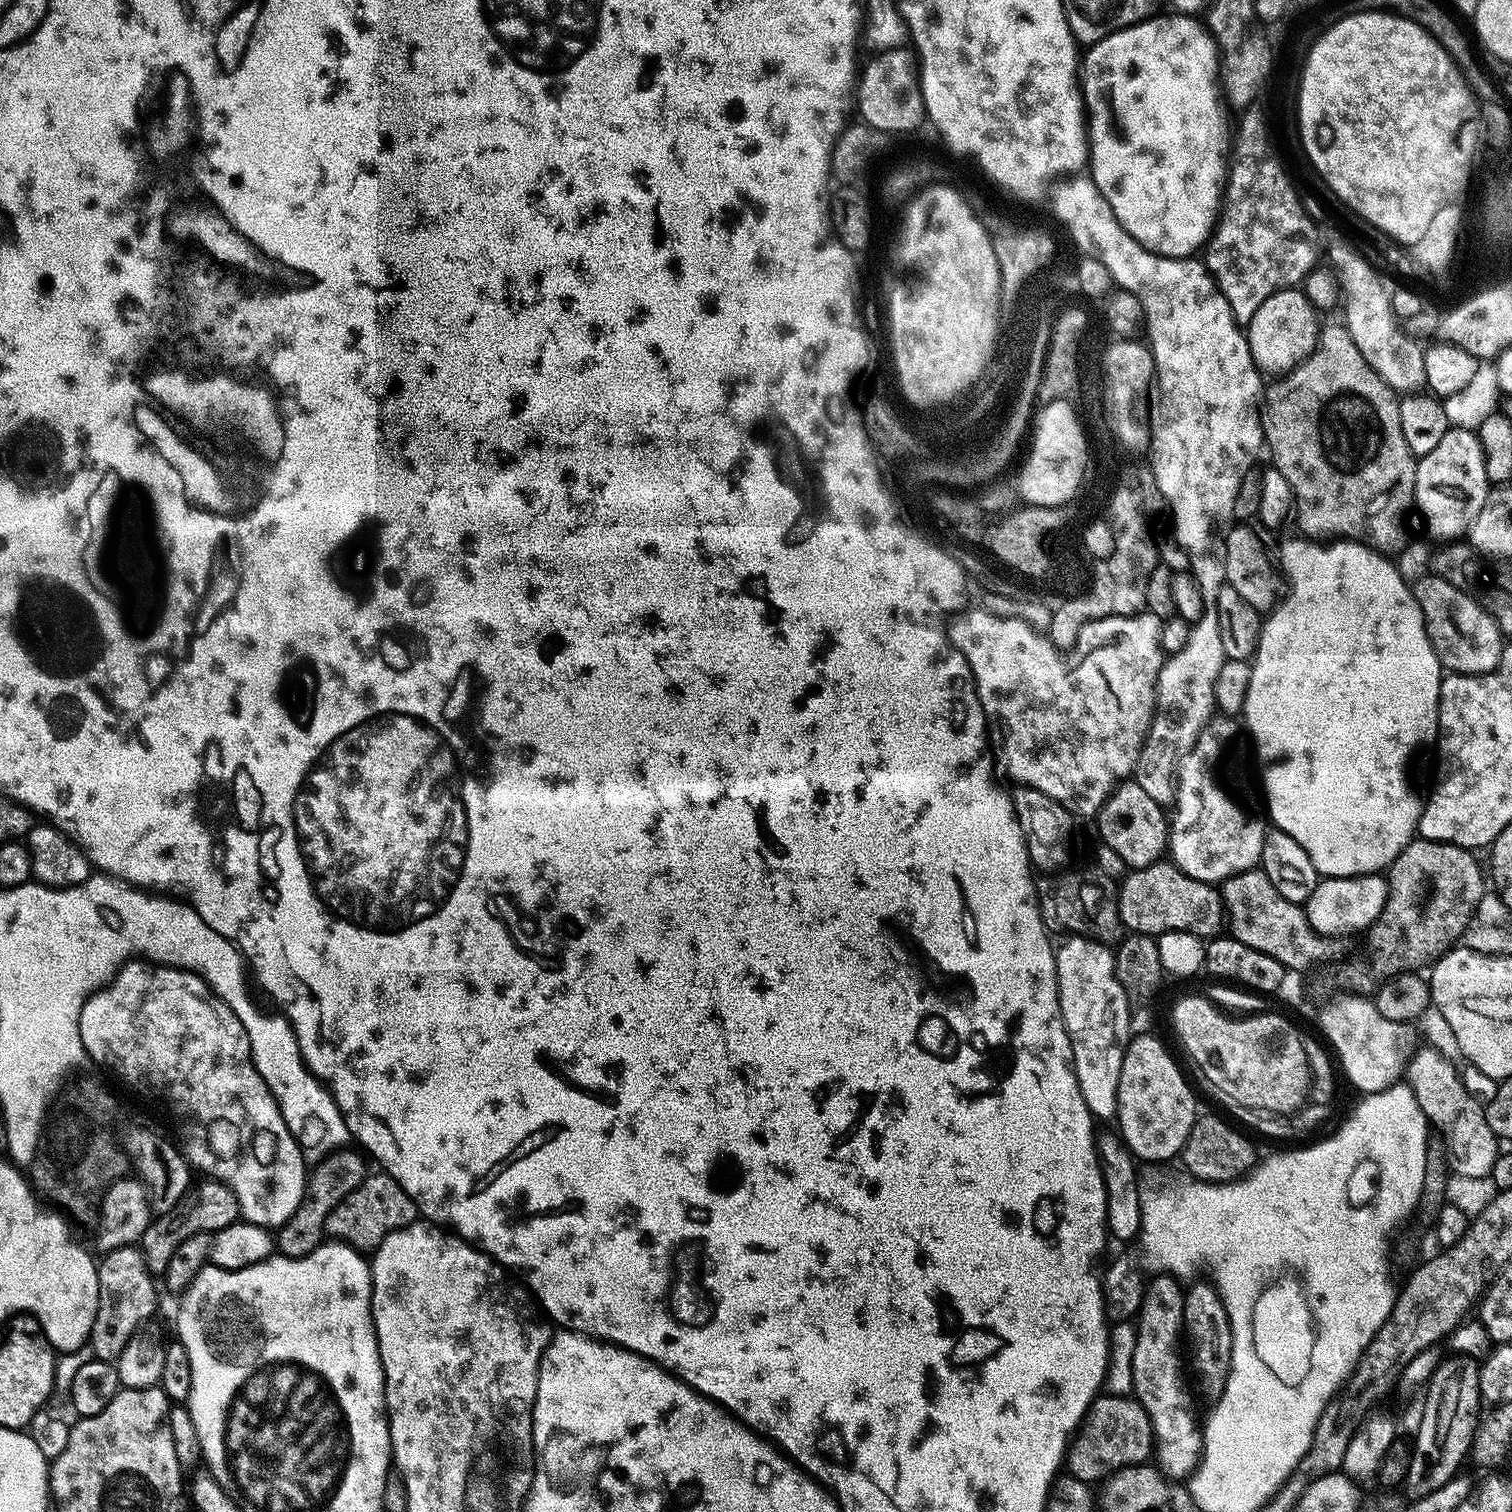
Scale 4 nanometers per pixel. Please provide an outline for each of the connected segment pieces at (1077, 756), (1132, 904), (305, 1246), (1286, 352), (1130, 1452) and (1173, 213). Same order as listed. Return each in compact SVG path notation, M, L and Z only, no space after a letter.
M976 606L976 609L973 612L968 612L969 610L964 610L959 613L955 617L956 620L952 625L947 625L946 631L948 634L949 640L952 641L952 645L958 649L960 653L966 658L966 662L970 666L970 670L972 671L972 683L976 685L976 693L978 694L978 698L980 699L980 705L982 706L982 710L984 711L985 721L990 729L990 736L993 741L996 740L1000 743L1000 760L998 756L998 764L1004 767L1004 772L1009 776L1010 779L1016 780L1017 785L1023 786L1025 788L1033 788L1034 790L1038 790L1042 794L1046 794L1052 800L1057 800L1060 805L1064 807L1065 810L1071 812L1073 817L1080 818L1080 816L1089 816L1089 818L1095 817L1097 813L1099 813L1100 807L1106 803L1108 800L1108 796L1112 793L1113 788L1116 787L1117 784L1127 781L1129 777L1135 773L1136 763L1138 762L1138 754L1142 750L1142 746L1144 745L1144 739L1146 738L1146 734L1148 733L1148 727L1152 724L1152 713L1154 711L1154 707L1156 704L1156 678L1158 676L1158 670L1161 666L1164 665L1166 659L1166 653L1162 651L1160 648L1160 625L1162 623L1161 617L1154 615L1150 611L1143 611L1135 616L1107 616L1106 618L1102 618L1101 620L1092 621L1090 628L1091 631L1096 631L1096 636L1088 636L1085 635L1083 639L1079 641L1078 647L1071 653L1072 661L1067 664L1064 661L1065 653L1061 651L1061 649L1057 648L1055 644L1052 643L1051 639L1043 631L1037 630L1033 627L1032 624L1028 623L1027 620L1024 619L1016 619L1014 617L998 617L994 614L985 611L984 608L980 606Z
M1171 862L1131 869L1119 881L1116 901L1121 925L1129 933L1141 936L1158 938L1163 932L1193 932L1201 938L1212 938L1226 924L1217 889L1209 881L1184 875L1184 871Z
M345 1146L335 1152L327 1153L313 1167L317 1168L307 1173L302 1202L298 1202L298 1210L294 1210L291 1218L280 1225L275 1233L274 1244L279 1255L286 1256L290 1260L301 1260L325 1243L325 1228L331 1212L363 1183L370 1172L370 1168L364 1165L365 1157L359 1151L351 1152L350 1149L351 1147Z
M1299 287L1283 288L1281 292L1270 294L1270 298L1266 298L1266 302L1262 302L1258 310L1254 310L1254 318L1250 318L1246 325L1250 354L1261 373L1283 374L1297 368L1316 348L1322 327L1321 321L1316 319L1316 309Z
M1101 1394L1092 1403L1066 1454L1066 1468L1074 1479L1092 1486L1095 1480L1107 1481L1123 1468L1147 1465L1153 1459L1152 1423L1139 1400L1128 1396Z
M1157 14L1144 20L1141 24L1131 24L1129 28L1118 30L1106 38L1102 38L1097 44L1091 45L1085 51L1088 53L1085 56L1083 53L1082 59L1079 61L1078 79L1080 81L1080 95L1084 98L1084 111L1086 113L1090 175L1098 186L1102 198L1110 204L1114 218L1149 252L1157 252L1159 256L1188 258L1199 253L1205 247L1206 241L1215 229L1222 203L1222 185L1226 180L1224 151L1227 148L1229 151L1230 148L1230 132L1228 136L1228 124L1224 121L1225 105L1222 103L1222 89L1218 83L1220 58L1216 50L1215 40L1213 40L1207 27L1201 21L1200 24L1196 21L1195 15L1164 15Z

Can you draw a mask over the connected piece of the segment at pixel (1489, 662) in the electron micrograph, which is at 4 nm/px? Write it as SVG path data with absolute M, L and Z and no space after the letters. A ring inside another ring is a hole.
M1431 574L1417 581L1414 591L1436 657L1449 673L1481 676L1499 666L1505 637L1496 625L1495 618L1484 609L1475 595L1463 592L1461 588L1455 588L1450 582Z

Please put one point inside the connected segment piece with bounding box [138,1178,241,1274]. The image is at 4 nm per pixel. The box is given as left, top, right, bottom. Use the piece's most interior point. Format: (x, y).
(210, 1207)

